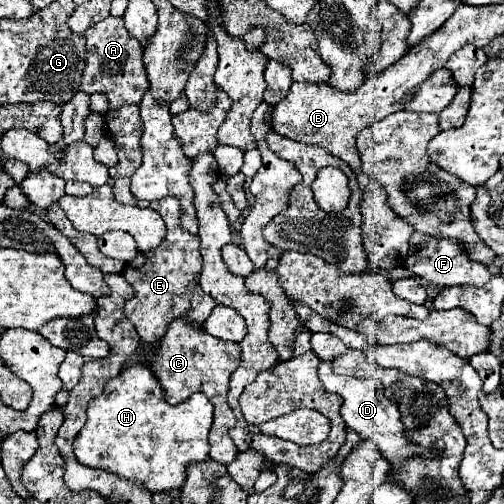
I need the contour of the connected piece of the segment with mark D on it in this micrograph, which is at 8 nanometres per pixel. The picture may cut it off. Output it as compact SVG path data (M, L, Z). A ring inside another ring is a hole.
M321 361L319 363L319 379L323 383L323 387L329 393L339 393L343 397L343 405L341 405L341 417L345 421L345 425L355 431L359 437L360 442L365 442L367 439L375 439L375 446L379 447L380 455L385 459L391 461L393 469L397 465L401 465L405 459L413 457L413 455L423 455L423 457L431 457L431 449L425 447L417 447L413 445L407 437L405 437L405 427L401 423L399 417L399 407L397 403L391 403L385 397L385 391L381 385L375 385L367 379L353 379L353 377L341 377L335 375L331 371L331 361ZM361 437L365 437L361 441Z

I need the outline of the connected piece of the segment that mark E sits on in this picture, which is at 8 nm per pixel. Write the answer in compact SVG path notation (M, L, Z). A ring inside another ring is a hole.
M159 201L153 203L151 209L155 209L163 217L167 225L167 237L153 251L139 253L131 263L127 263L127 269L131 269L133 273L125 273L123 269L123 277L127 279L127 283L131 283L135 291L135 295L125 303L125 315L135 325L139 337L145 343L153 345L165 335L169 323L177 317L189 317L193 323L203 325L215 303L201 289L187 289L199 277L197 273L201 273L203 259L199 253L199 237L179 227L179 203Z

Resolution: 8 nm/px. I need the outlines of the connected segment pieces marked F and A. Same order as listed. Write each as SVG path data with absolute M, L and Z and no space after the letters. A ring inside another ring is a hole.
M413 233L409 239L409 245L411 247L409 247L405 267L413 275L419 275L425 281L429 281L431 285L437 285L437 287L451 287L451 285L483 287L491 279L491 273L485 265L469 259L465 249L461 245L449 241L449 239L435 239L435 237L427 237L421 233Z
M107 17L91 25L85 33L87 39L87 67L81 81L83 93L105 93L109 99L109 109L123 107L127 103L141 103L145 91L149 89L147 69L143 65L143 45L125 29L123 17Z

